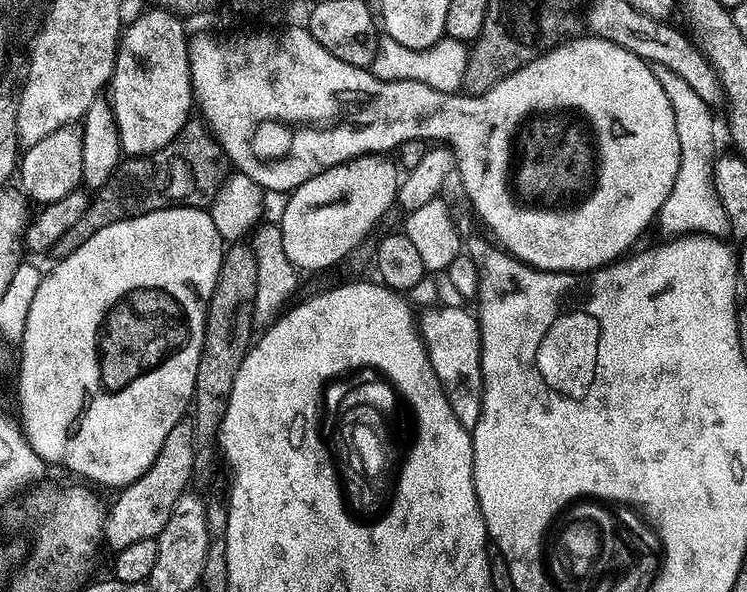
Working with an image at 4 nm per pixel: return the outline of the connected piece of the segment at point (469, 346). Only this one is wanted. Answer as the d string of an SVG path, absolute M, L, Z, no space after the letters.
M434 307L433 312L428 312L421 317L421 335L424 337L424 345L428 350L430 364L434 366L434 374L438 374L444 393L448 395L450 406L454 414L458 414L458 422L470 430L476 427L480 411L482 410L482 398L484 397L484 383L482 382L482 370L480 369L480 321L475 315L467 312L467 307L445 308Z

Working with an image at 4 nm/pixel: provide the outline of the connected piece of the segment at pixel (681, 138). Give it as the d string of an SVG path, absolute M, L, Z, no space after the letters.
M652 65L654 78L666 90L666 98L670 98L670 110L674 110L674 126L678 130L678 174L674 178L674 190L670 190L670 198L662 202L662 210L658 217L658 228L668 238L684 238L689 234L703 234L708 238L724 238L729 235L729 223L726 210L715 192L714 163L718 157L716 150L716 120L712 117L713 105L702 102L683 78L678 78L674 70L666 70L666 66Z

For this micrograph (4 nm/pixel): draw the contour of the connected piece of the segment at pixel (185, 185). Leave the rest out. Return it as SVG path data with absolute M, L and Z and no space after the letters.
M196 118L189 119L165 148L151 156L121 159L118 178L109 180L95 193L82 218L78 218L78 222L74 222L74 226L56 243L55 255L60 258L69 256L86 242L86 238L98 234L98 230L106 230L106 226L114 226L114 222L119 220L173 206L208 208L230 175L230 161L215 135L210 134L209 125L201 123Z

